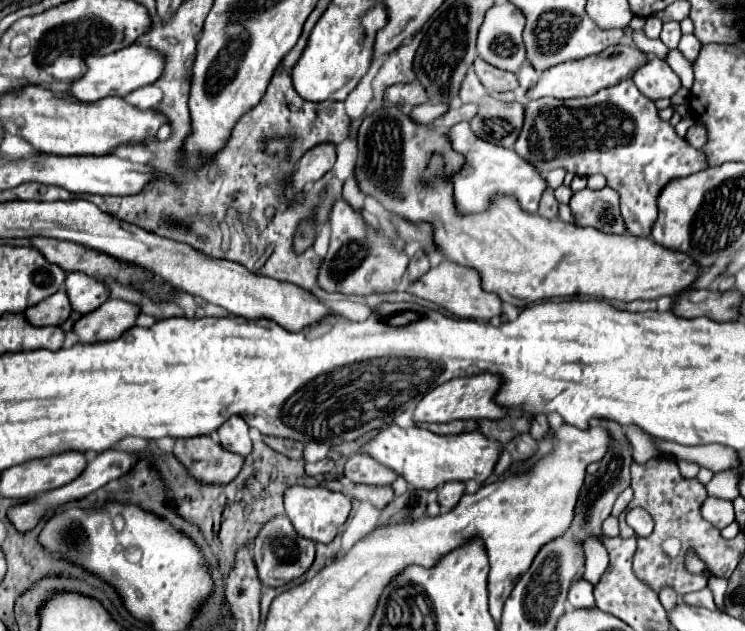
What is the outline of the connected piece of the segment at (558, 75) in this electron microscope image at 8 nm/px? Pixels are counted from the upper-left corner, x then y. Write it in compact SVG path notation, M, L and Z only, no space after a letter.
M620 42L620 44L612 46L612 48L606 48L604 52L586 56L582 60L562 62L562 64L554 66L554 68L546 70L542 74L542 78L538 80L538 84L528 90L528 98L536 100L536 98L542 98L542 96L552 96L552 98L566 100L566 98L592 96L592 94L596 94L602 88L608 88L608 86L614 86L614 84L618 84L622 80L632 78L636 74L636 70L642 68L646 62L648 62L648 54L640 52L634 44Z

